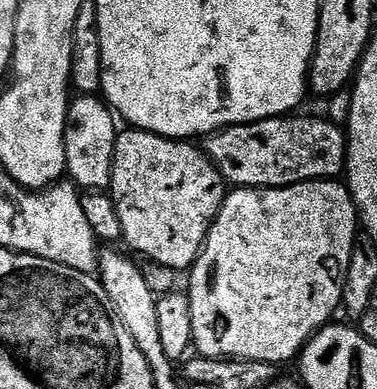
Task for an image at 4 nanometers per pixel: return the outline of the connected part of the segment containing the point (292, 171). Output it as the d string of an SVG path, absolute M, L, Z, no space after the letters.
M282 116L249 122L245 126L229 126L208 139L207 153L222 178L233 188L267 190L274 186L294 186L300 182L337 180L342 177L347 157L347 134L325 118Z

